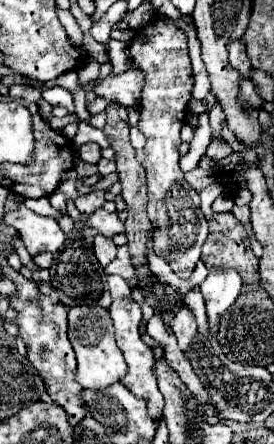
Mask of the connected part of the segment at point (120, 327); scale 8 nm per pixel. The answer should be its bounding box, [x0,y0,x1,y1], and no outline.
[109,275,163,419]

